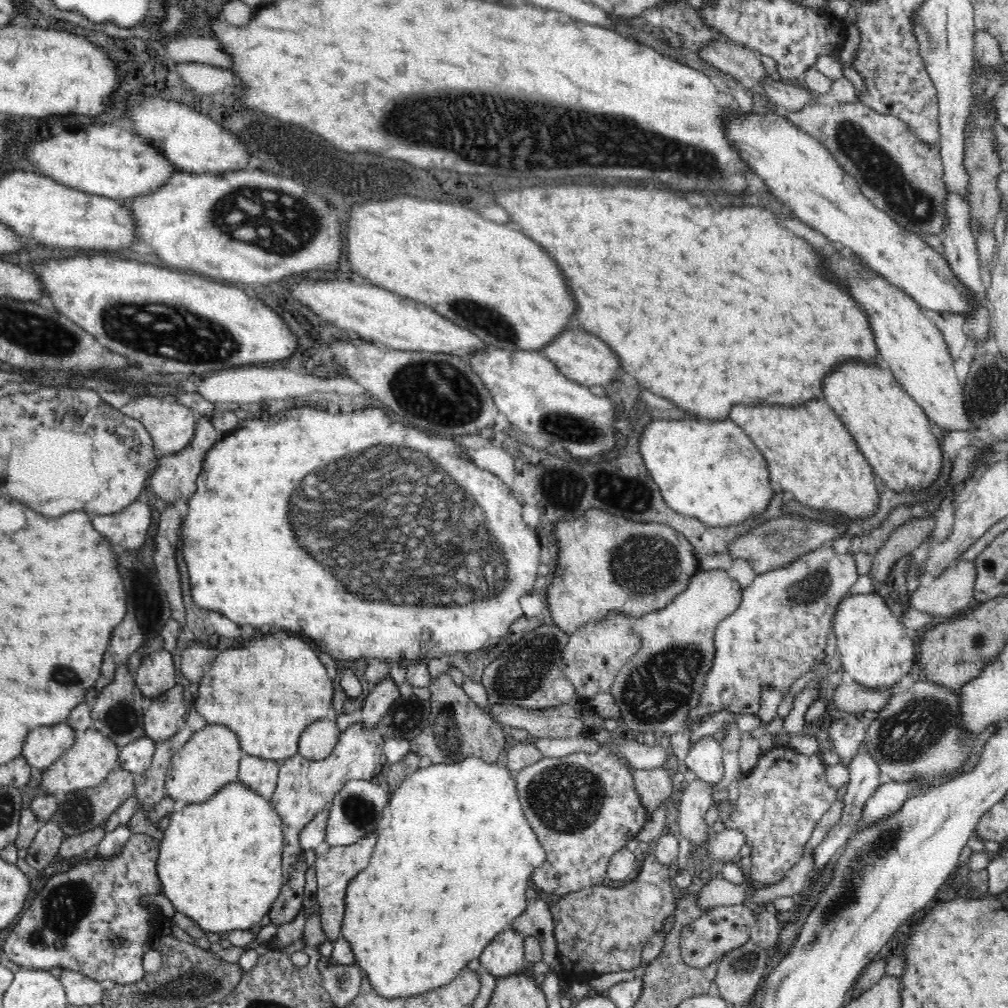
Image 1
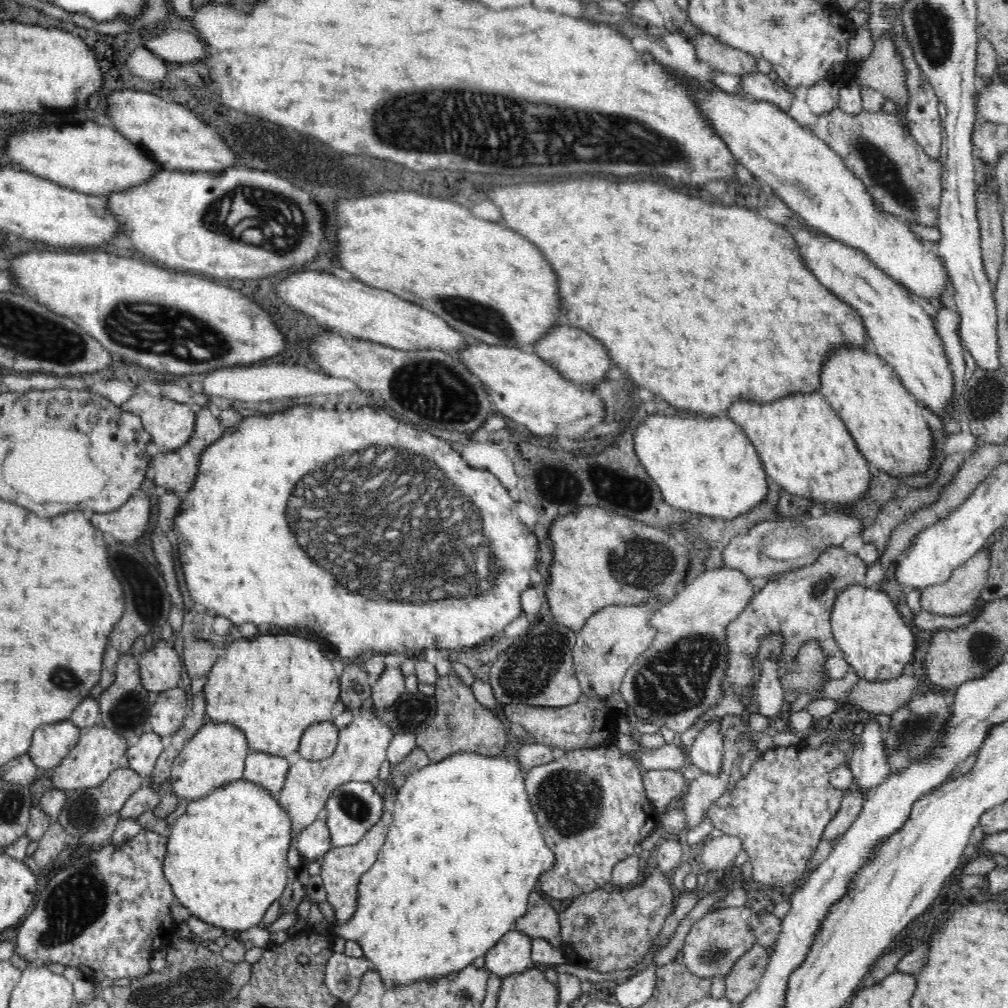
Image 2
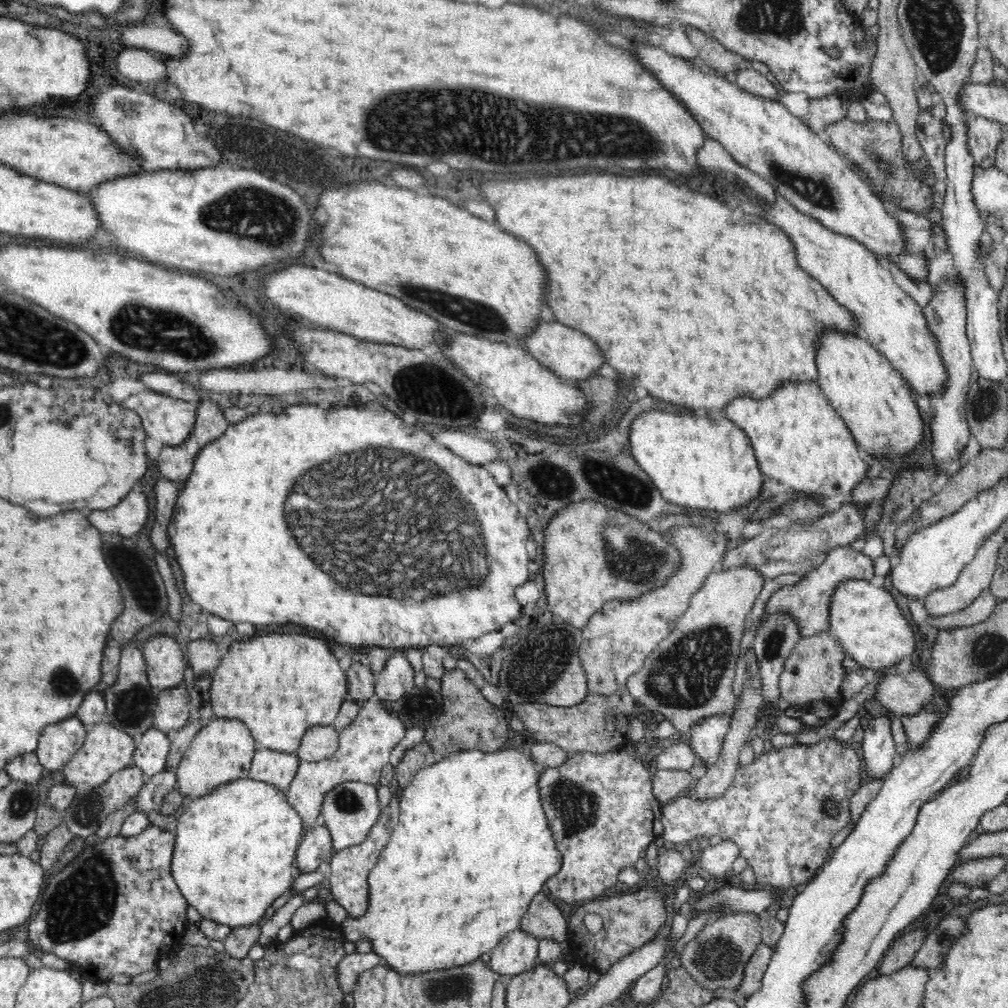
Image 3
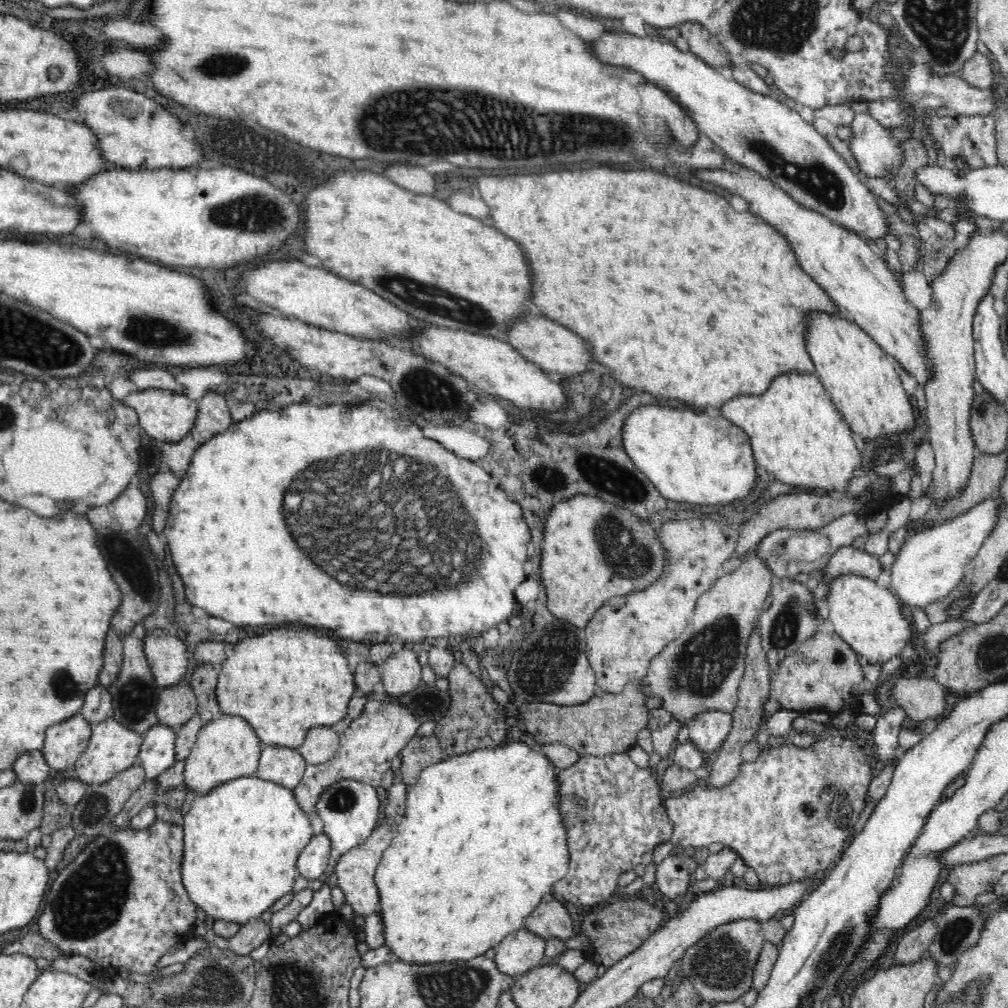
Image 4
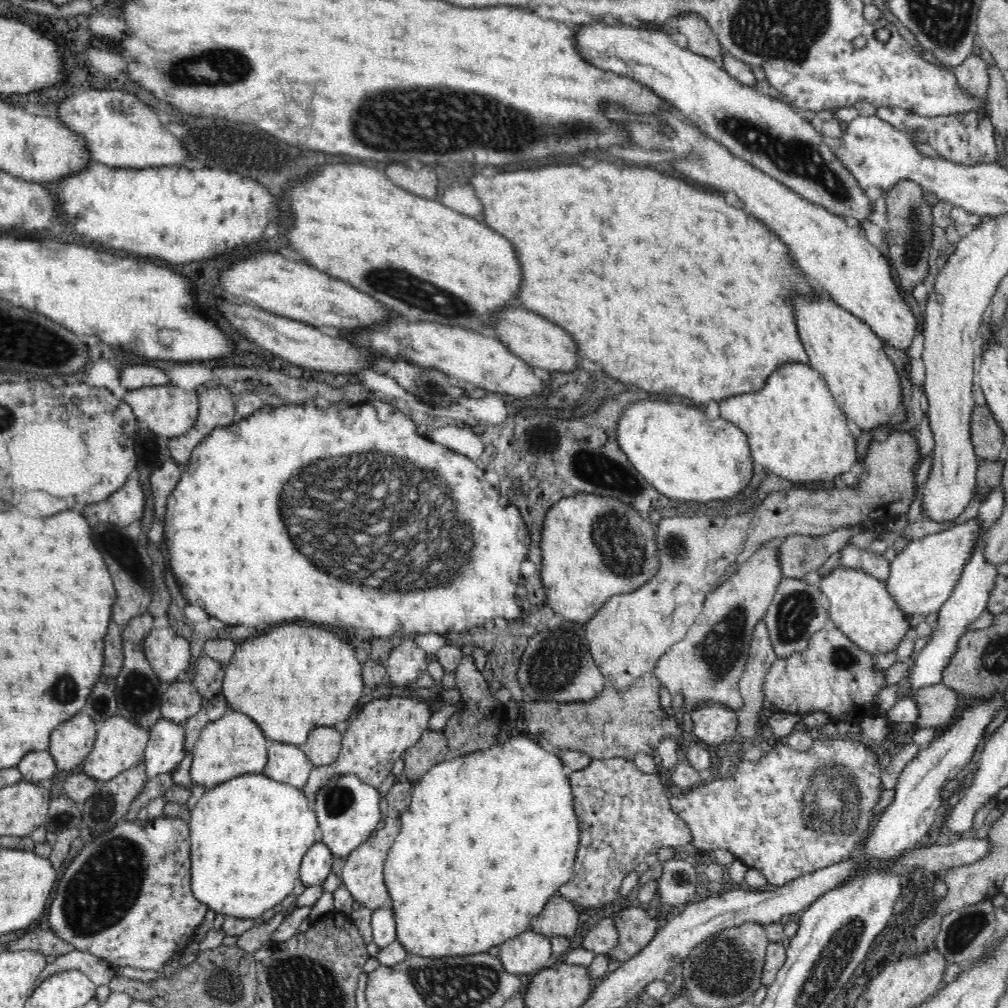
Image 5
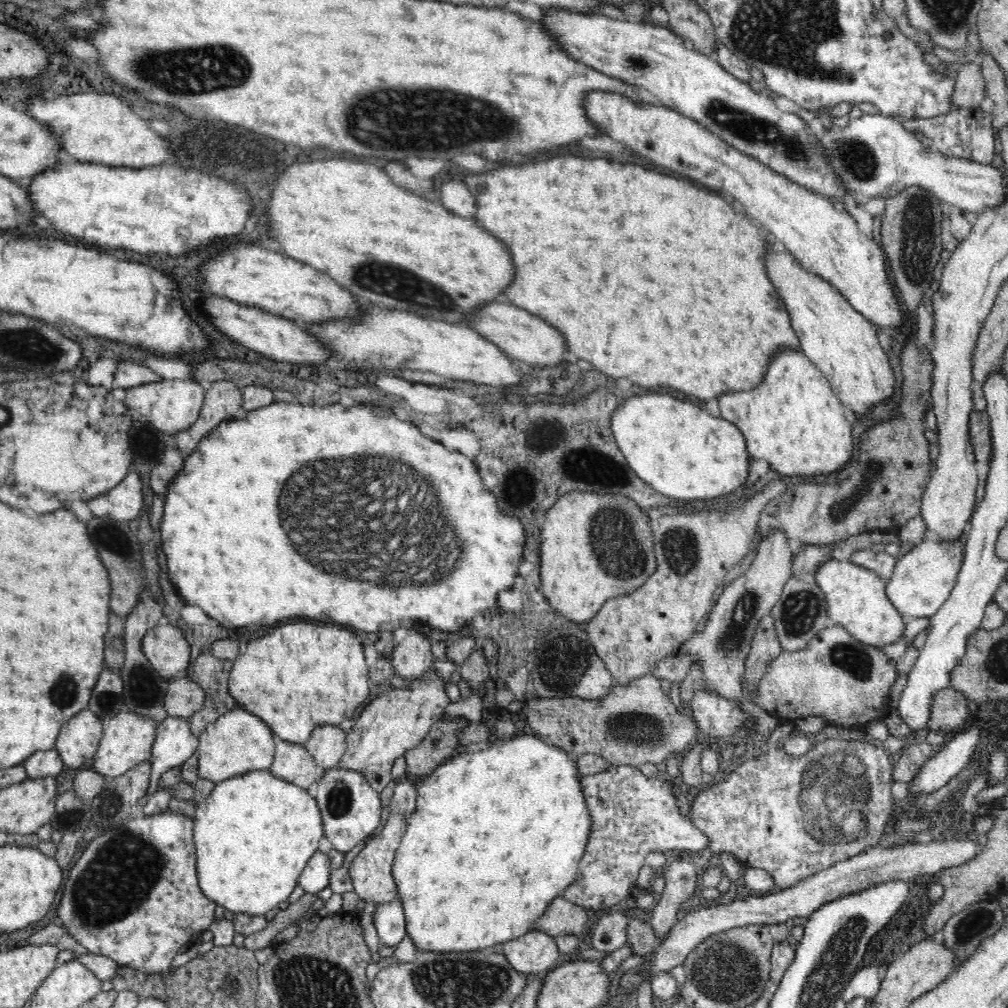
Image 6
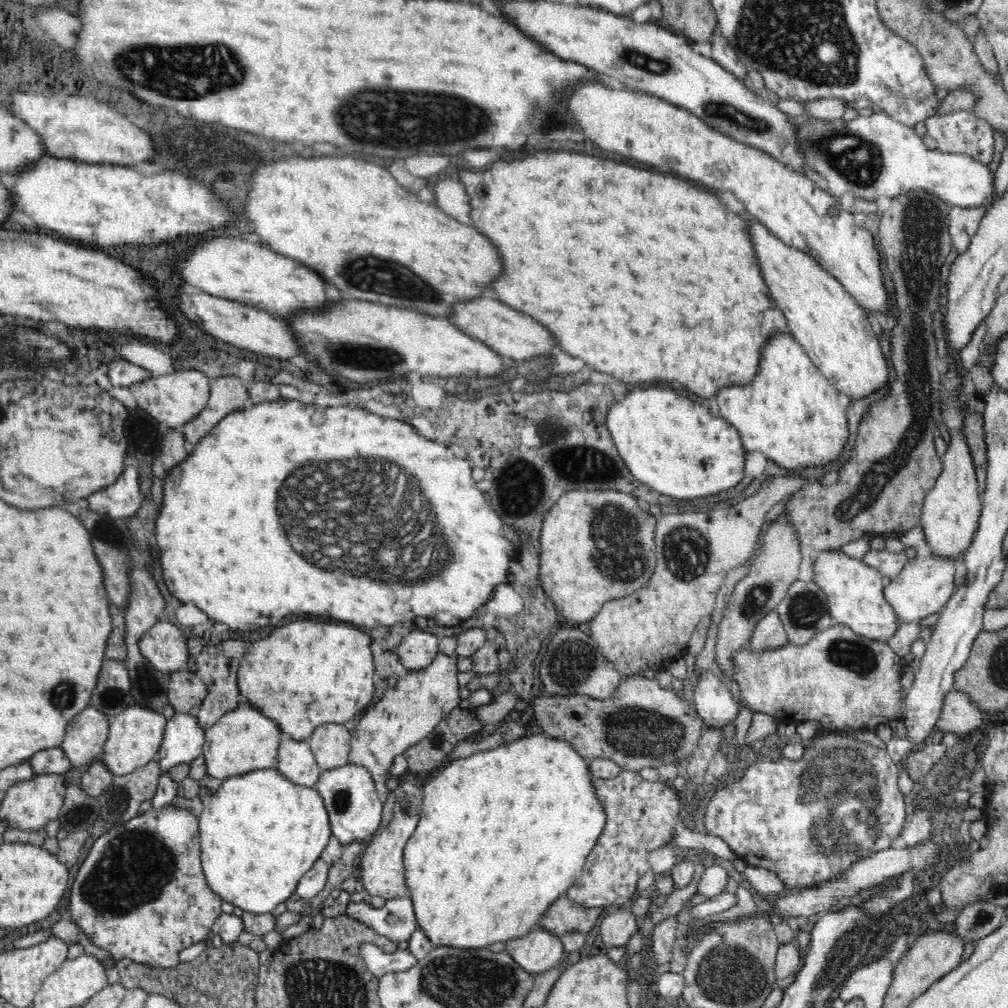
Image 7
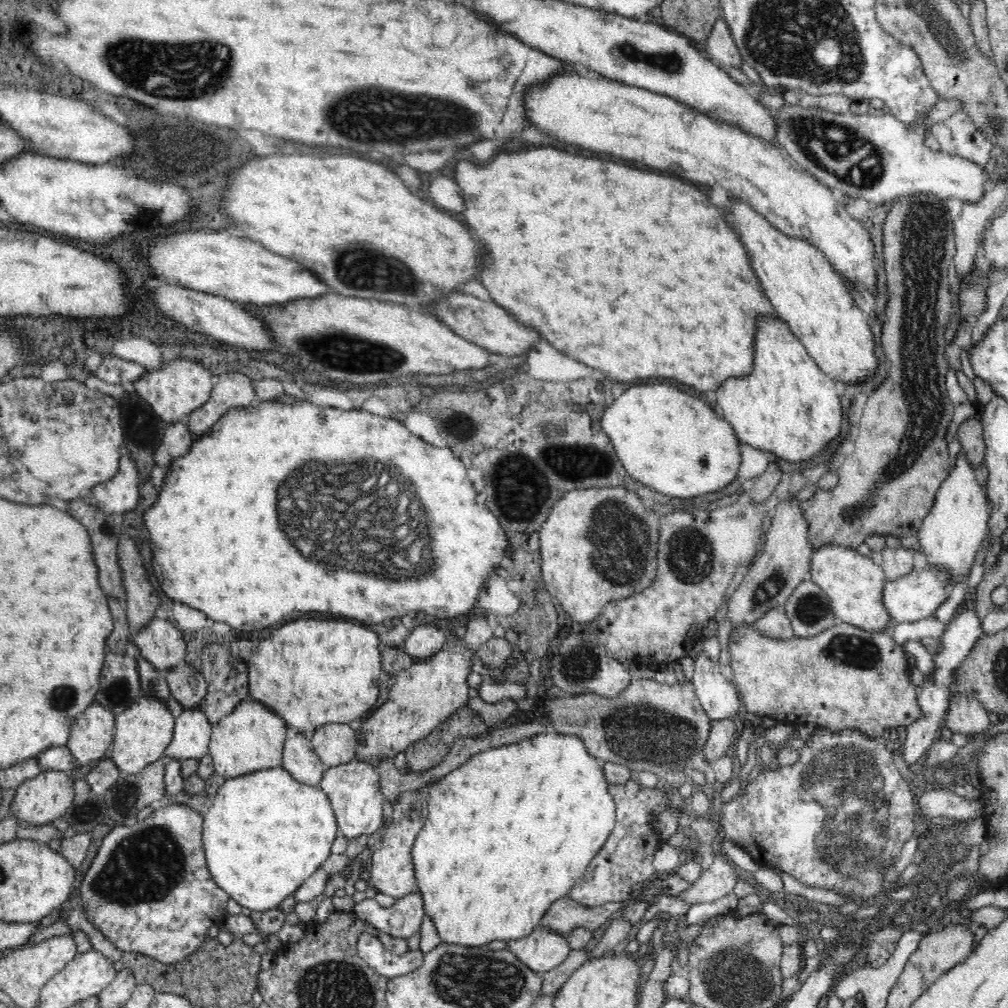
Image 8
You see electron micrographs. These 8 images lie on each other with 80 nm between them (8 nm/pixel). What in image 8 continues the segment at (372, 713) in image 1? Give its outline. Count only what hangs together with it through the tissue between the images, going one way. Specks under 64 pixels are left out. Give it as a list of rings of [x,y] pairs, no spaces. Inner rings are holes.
[[[422,624],[412,630],[411,634],[402,641],[402,649],[410,655],[412,662],[414,659],[431,657],[444,648],[447,642],[446,632],[444,628],[439,628],[438,624],[434,626]]]

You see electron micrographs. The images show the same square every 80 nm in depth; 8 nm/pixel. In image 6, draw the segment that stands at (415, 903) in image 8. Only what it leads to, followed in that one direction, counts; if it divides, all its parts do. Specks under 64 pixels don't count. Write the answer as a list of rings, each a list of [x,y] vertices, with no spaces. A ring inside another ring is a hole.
[[[400,898],[377,905],[373,924],[380,942],[387,946],[400,944],[406,938],[406,915]]]

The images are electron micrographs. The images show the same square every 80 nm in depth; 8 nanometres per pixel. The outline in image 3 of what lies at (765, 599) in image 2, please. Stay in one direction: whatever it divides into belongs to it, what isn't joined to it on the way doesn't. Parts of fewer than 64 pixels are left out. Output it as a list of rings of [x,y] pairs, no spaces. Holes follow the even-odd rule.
[[[850,545],[837,546],[834,550],[827,551],[824,563],[804,574],[799,583],[785,585],[774,592],[765,607],[761,622],[772,613],[788,613],[796,619],[801,638],[825,632],[831,629],[829,623],[830,600],[832,600],[832,594],[838,588],[838,584],[842,584],[844,580],[869,581],[874,577],[874,562],[870,557],[862,551],[852,549]]]

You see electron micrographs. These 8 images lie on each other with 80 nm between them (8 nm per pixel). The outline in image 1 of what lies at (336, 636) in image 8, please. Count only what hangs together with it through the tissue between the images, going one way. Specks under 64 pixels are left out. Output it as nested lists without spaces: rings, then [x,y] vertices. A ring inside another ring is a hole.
[[[266,636],[240,648],[219,652],[222,654],[216,654],[210,670],[198,681],[198,698],[193,703],[198,714],[203,716],[207,724],[226,725],[236,733],[244,754],[275,761],[294,756],[304,729],[316,720],[328,718],[328,712],[333,708],[333,680],[312,646],[292,636],[284,636],[282,640]]]

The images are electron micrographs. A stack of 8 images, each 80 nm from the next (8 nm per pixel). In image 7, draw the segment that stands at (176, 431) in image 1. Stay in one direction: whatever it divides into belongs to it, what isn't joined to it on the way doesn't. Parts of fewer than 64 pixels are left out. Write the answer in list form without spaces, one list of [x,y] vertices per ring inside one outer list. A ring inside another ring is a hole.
[[[182,368],[172,374],[150,377],[129,386],[137,406],[166,428],[180,429],[189,423],[206,405],[210,394],[210,379],[200,370]]]

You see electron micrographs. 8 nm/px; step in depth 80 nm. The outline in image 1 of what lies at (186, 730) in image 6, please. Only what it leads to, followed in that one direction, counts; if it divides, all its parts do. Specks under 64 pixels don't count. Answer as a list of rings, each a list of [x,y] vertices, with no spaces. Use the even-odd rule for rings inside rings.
[[[145,734],[119,750],[120,768],[140,775],[148,770],[154,752],[156,743]]]

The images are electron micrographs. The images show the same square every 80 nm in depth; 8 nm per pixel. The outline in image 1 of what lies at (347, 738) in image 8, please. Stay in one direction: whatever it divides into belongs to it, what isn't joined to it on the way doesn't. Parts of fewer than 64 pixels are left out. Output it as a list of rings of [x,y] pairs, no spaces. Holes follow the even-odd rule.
[[[316,720],[302,732],[297,752],[310,761],[324,760],[334,750],[340,733],[336,722]]]

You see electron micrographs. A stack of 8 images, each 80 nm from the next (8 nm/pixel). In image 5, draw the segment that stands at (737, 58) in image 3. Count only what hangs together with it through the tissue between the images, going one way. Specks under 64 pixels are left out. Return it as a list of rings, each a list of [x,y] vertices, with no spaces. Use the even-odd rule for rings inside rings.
[[[684,13],[678,15],[673,23],[678,22],[677,30],[687,38],[687,48],[713,60],[715,57],[723,56],[724,49],[719,44],[718,37],[708,25],[708,22],[700,15]]]

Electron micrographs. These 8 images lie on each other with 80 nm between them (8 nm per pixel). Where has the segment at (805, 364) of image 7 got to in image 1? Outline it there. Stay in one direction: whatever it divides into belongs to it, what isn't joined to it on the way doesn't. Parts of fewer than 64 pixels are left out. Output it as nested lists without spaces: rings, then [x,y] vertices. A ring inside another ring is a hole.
[[[824,398],[795,407],[738,404],[731,408],[729,418],[752,439],[767,460],[770,482],[800,504],[818,510],[834,510],[852,520],[875,513],[879,493],[874,485],[873,468]]]

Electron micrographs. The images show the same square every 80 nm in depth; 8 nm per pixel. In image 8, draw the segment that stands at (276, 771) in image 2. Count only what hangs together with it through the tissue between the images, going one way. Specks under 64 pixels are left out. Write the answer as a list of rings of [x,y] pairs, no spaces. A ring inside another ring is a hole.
[[[287,728],[282,767],[290,772],[298,782],[318,786],[326,769],[320,757],[316,755],[310,742],[310,736],[300,734],[294,728]]]

